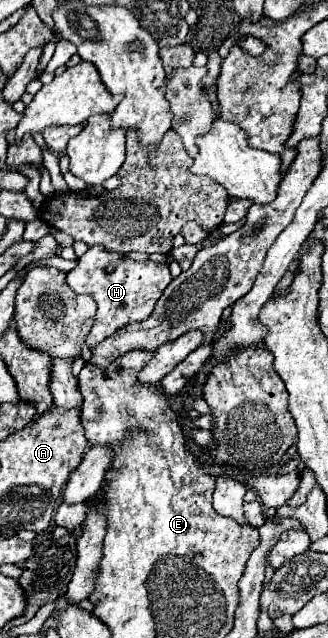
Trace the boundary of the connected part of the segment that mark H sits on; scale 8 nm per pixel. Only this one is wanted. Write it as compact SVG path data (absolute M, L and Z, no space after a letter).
M92 245L78 261L78 265L68 273L68 285L74 293L88 293L98 305L90 333L86 335L86 345L94 347L104 341L116 329L126 327L134 321L144 321L152 311L164 289L170 285L172 275L168 265L154 261L132 261L120 253L110 253L102 245Z

